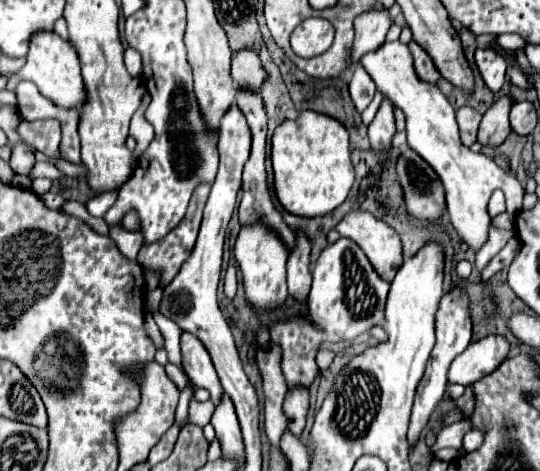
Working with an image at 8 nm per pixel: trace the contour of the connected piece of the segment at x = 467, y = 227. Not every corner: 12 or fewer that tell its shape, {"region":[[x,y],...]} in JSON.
{"region":[[400,41],[360,63],[404,111],[408,145],[440,177],[454,229],[488,237],[492,191],[522,185],[462,145],[452,105]]}

